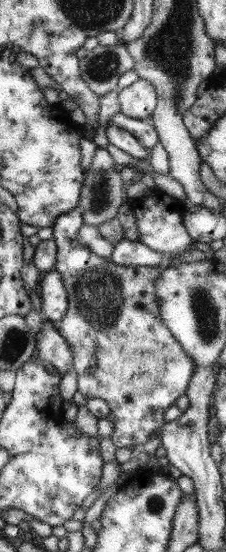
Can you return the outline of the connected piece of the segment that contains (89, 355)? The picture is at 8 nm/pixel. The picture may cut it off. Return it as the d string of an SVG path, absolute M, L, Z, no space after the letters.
M72 208L61 213L52 225L52 239L57 248L54 272L58 273L67 297L67 311L55 323L58 335L73 353L72 370L77 375L77 391L85 398L98 397L109 407L113 415L113 432L110 435L115 447L141 445L155 435L155 429L163 425L162 413L175 399L186 393L194 372L194 361L172 337L160 314L154 295L154 282L160 276L161 267L118 266L91 252L78 248L76 233L82 227L81 213Z

